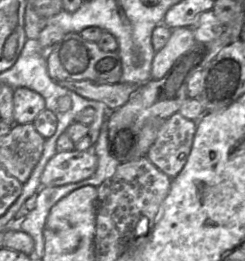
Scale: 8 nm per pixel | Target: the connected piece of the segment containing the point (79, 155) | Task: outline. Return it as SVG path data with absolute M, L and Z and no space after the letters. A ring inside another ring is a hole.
M94 144L87 150L56 153L46 163L40 176L41 187L60 186L89 178L97 168Z

